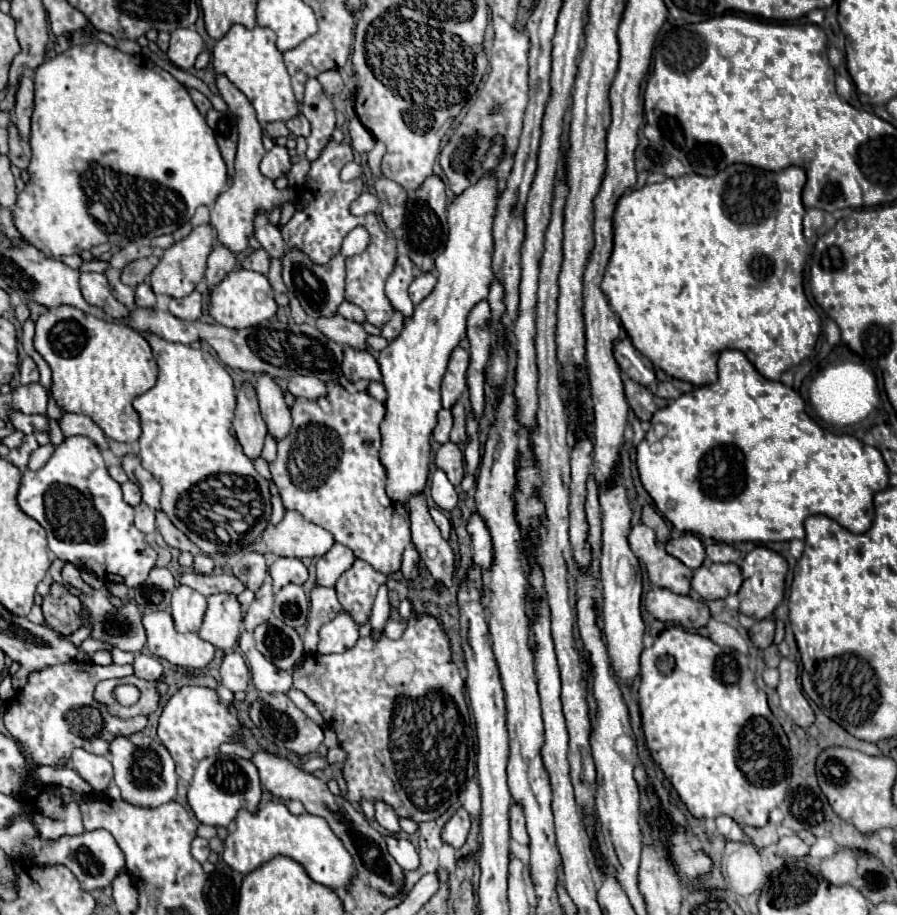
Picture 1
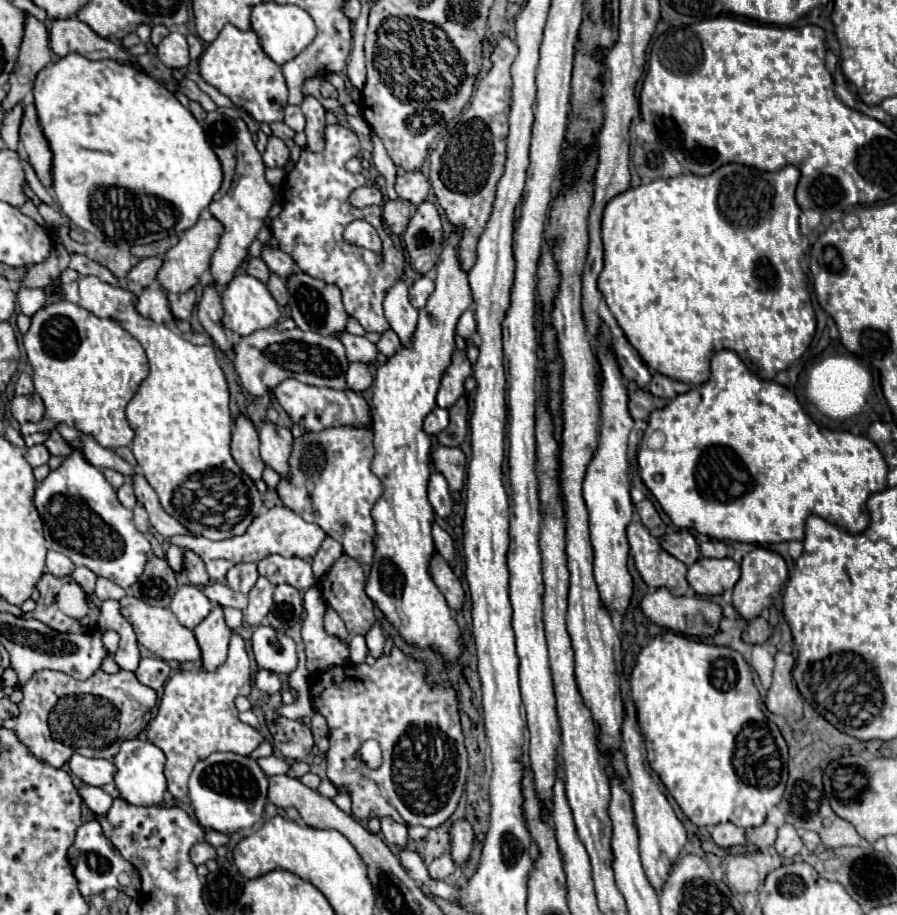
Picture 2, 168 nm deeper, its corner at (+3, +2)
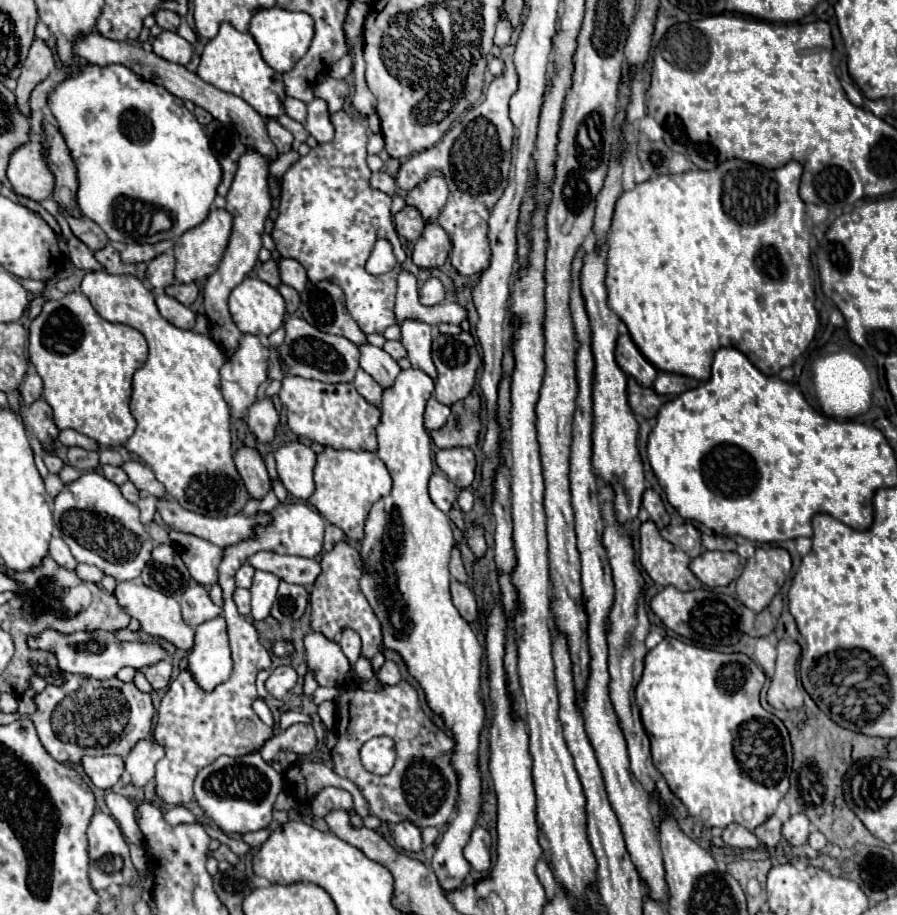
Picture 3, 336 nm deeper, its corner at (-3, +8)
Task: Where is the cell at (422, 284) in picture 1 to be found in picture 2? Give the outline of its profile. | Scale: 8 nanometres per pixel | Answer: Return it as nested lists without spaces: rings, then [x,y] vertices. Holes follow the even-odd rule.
[[[422,276],[420,280],[416,280],[410,288],[410,302],[414,308],[424,308],[430,294],[434,290],[434,282],[428,276]]]

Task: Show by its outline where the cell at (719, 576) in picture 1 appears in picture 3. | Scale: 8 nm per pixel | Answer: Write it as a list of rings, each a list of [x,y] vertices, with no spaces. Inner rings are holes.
[[[706,550],[702,552],[702,556],[690,562],[690,570],[708,588],[728,586],[742,574],[742,568],[744,568],[744,560],[736,552],[708,552]]]

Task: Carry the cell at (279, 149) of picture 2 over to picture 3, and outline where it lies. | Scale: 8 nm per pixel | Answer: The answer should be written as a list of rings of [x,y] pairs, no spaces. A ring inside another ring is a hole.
[[[270,120],[266,128],[268,128],[268,134],[270,134],[270,140],[278,148],[278,154],[286,154],[286,152],[292,150],[292,134],[286,128],[282,128],[276,120]]]

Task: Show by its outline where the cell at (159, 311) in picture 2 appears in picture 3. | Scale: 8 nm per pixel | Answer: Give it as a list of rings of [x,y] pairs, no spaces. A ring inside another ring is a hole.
[[[162,292],[162,294],[156,296],[156,306],[158,306],[160,314],[162,314],[168,322],[172,322],[172,324],[178,326],[178,328],[192,330],[194,320],[196,320],[196,314],[194,314],[190,308],[186,308],[184,304],[180,304],[176,298],[172,298],[172,296],[168,296],[168,294]]]

